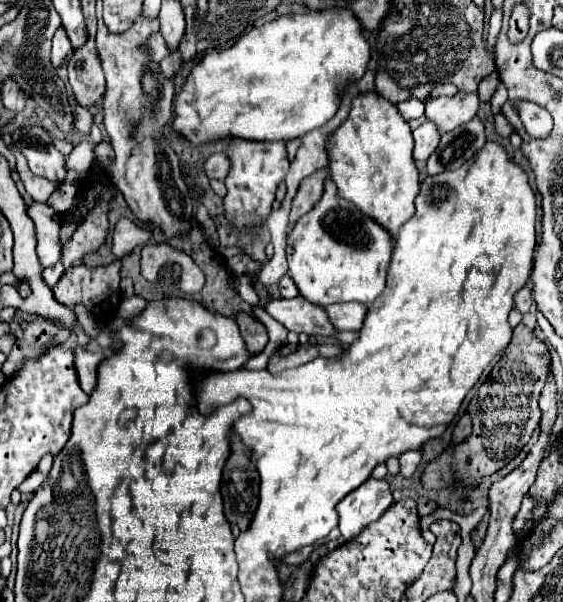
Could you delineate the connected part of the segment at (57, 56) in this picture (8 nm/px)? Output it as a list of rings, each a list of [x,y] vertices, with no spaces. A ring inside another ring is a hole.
[[[60,27],[54,35],[54,41],[52,41],[52,51],[50,51],[50,61],[52,61],[52,67],[64,67],[68,57],[72,55],[72,45],[68,41],[68,37],[64,35],[64,29]]]

